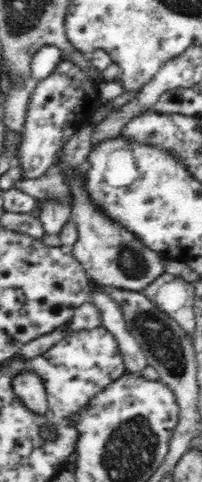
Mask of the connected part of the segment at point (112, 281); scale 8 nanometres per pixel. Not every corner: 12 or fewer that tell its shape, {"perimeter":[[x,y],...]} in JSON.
{"perimeter":[[66,168],[70,253],[102,288],[139,292],[165,273],[150,250],[89,199],[88,168]]}

